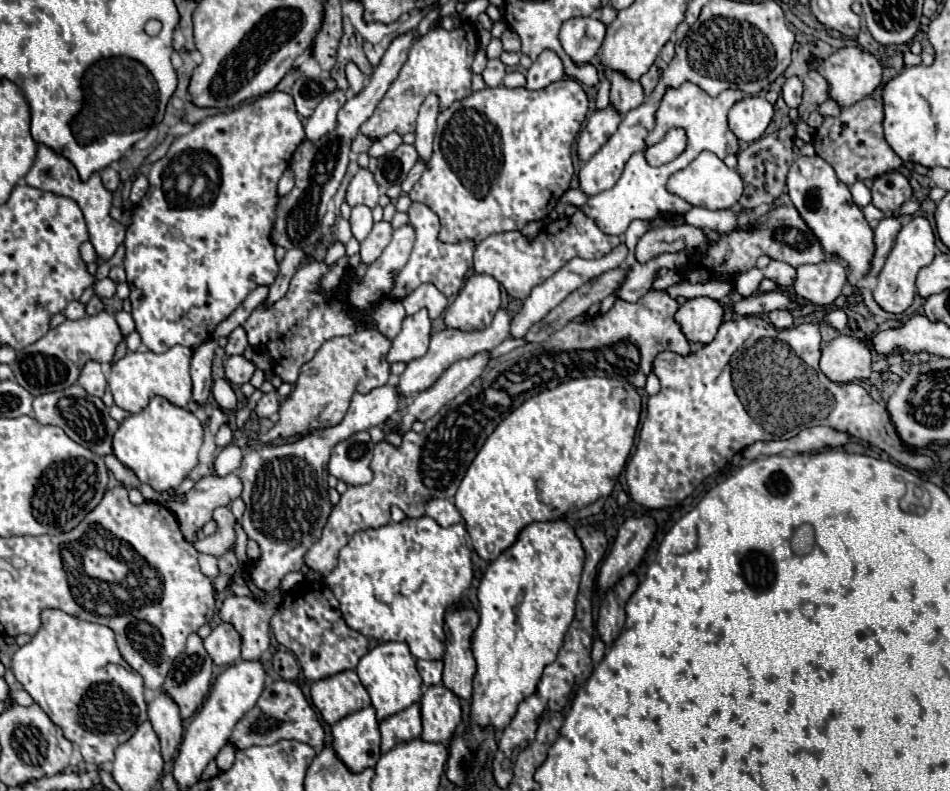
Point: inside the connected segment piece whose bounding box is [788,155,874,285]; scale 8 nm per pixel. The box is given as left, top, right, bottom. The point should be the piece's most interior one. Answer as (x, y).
(825, 203)

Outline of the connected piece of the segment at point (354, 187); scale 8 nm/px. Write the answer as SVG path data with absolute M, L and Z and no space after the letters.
M360 169L348 185L346 203L350 207L366 205L366 207L374 209L378 205L378 197L380 197L380 187L374 181L374 175L368 169Z

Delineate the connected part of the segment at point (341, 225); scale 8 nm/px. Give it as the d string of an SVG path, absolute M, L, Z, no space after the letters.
M340 219L338 221L338 225L336 225L336 229L334 229L334 241L338 241L338 243L348 243L352 239L352 233L350 233L350 223L346 221L346 219Z

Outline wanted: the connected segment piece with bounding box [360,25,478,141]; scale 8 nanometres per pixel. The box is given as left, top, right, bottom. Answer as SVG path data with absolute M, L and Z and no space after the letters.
M462 25L454 31L446 31L442 27L430 29L424 37L420 37L412 43L408 59L400 69L400 75L392 81L384 99L378 103L374 115L360 127L360 131L366 137L370 137L372 141L376 141L392 131L396 131L398 135L414 133L418 109L430 93L436 93L440 97L440 111L450 107L454 101L468 97L472 93L470 65L474 61L476 49L478 49L478 39L476 39L476 33L472 31L472 27L468 27L468 25Z

